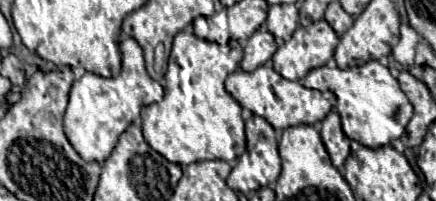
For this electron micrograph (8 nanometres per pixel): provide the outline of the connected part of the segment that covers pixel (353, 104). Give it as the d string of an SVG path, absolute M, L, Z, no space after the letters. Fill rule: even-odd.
M370 60L360 68L348 70L340 70L335 65L318 67L308 73L302 84L319 91L332 90L338 98L336 112L340 114L344 134L368 148L388 146L392 140L398 140L414 114L414 108L398 80L390 74L388 66L382 66L378 60Z

